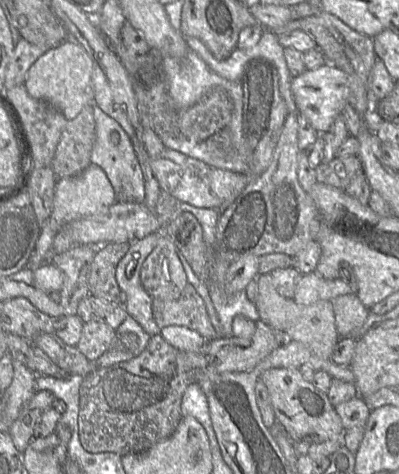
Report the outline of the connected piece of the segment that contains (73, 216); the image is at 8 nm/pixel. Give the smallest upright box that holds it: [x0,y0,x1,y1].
[26,163,116,271]

